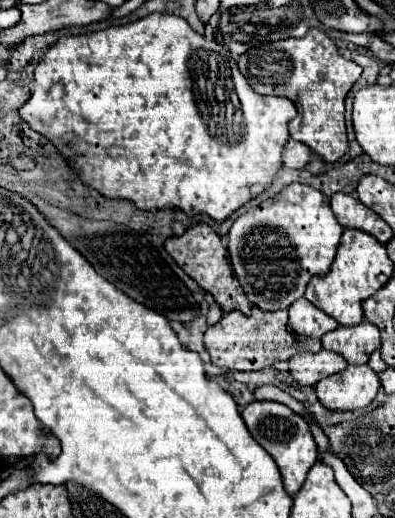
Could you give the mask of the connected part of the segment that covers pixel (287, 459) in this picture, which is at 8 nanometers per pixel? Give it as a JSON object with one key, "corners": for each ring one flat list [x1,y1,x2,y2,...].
{"corners":[[251,402,247,408,241,412,251,436,271,454,275,460,281,476,283,476,283,486,289,496,295,496,311,466,317,462,317,444,309,432,309,426,303,416,295,414,291,408,279,402]]}

